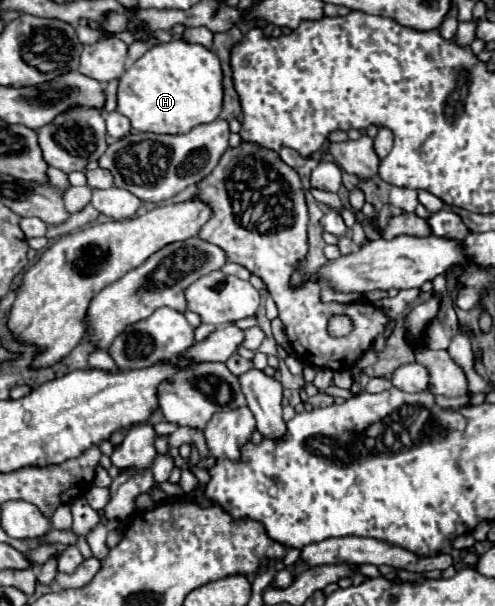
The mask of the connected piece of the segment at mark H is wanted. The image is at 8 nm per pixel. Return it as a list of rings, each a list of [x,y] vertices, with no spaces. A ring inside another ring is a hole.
[[[174,39],[148,49],[124,71],[118,85],[118,113],[126,115],[136,131],[178,135],[188,133],[196,125],[216,121],[222,111],[222,95],[222,67],[218,57],[202,45],[190,45],[182,39]]]

